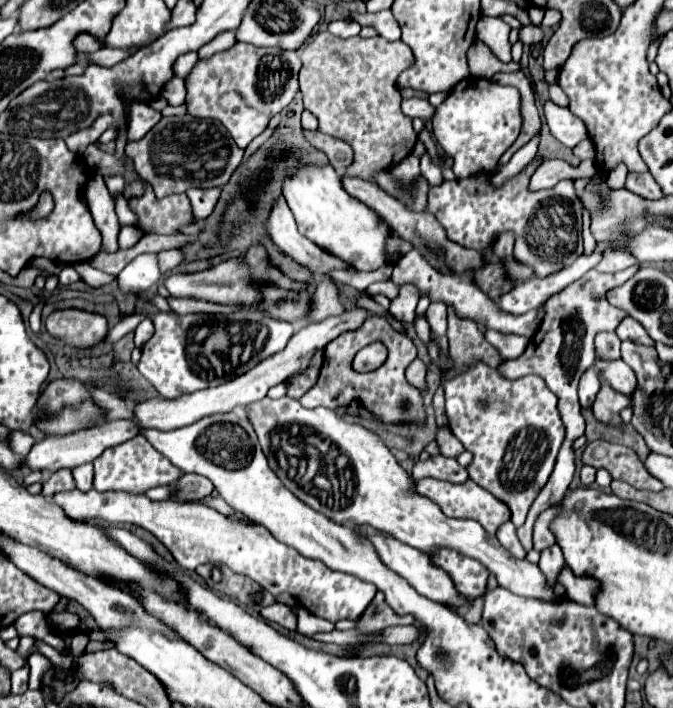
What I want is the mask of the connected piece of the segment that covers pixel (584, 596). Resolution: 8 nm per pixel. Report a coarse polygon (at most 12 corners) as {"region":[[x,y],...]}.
{"region":[[568,568],[560,572],[570,600],[594,606],[596,580],[576,578]]}

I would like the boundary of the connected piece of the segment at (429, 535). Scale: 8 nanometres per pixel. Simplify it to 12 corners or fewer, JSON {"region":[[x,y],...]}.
{"region":[[288,396],[246,408],[270,468],[316,512],[482,562],[558,602],[536,564],[412,492],[384,440]]}

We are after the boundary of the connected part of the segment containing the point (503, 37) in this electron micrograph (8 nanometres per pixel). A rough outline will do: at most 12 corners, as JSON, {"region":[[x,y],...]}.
{"region":[[482,16],[476,38],[502,62],[512,60],[510,26]]}

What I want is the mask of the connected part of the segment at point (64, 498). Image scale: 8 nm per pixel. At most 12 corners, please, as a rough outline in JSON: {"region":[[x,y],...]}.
{"region":[[60,492],[70,518],[136,524],[184,570],[222,562],[308,612],[358,620],[378,592],[202,502]]}

